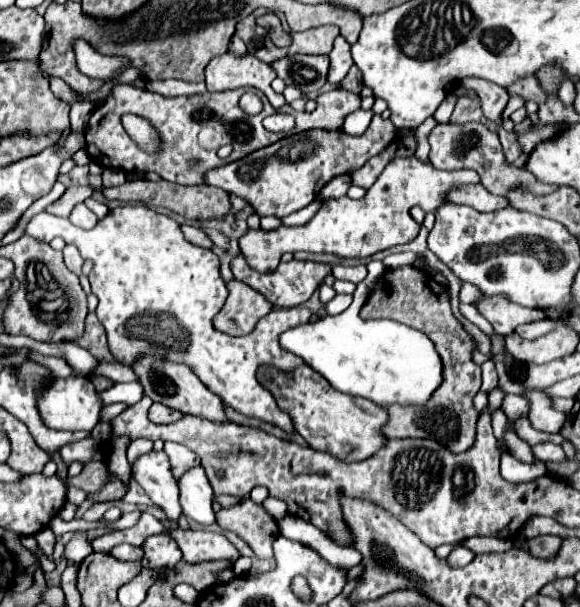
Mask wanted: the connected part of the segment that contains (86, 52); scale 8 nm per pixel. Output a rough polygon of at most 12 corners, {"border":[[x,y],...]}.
{"border":[[73,39],[77,67],[103,83],[117,81],[131,65],[121,55],[101,55]]}

